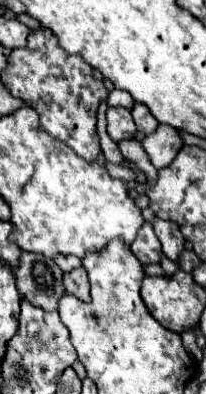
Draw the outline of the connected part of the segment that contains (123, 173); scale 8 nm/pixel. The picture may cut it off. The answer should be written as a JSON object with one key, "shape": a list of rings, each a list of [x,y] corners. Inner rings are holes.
{"shape":[[[106,163],[107,172],[116,179],[123,179],[124,181],[134,181],[134,172],[128,167]]]}

